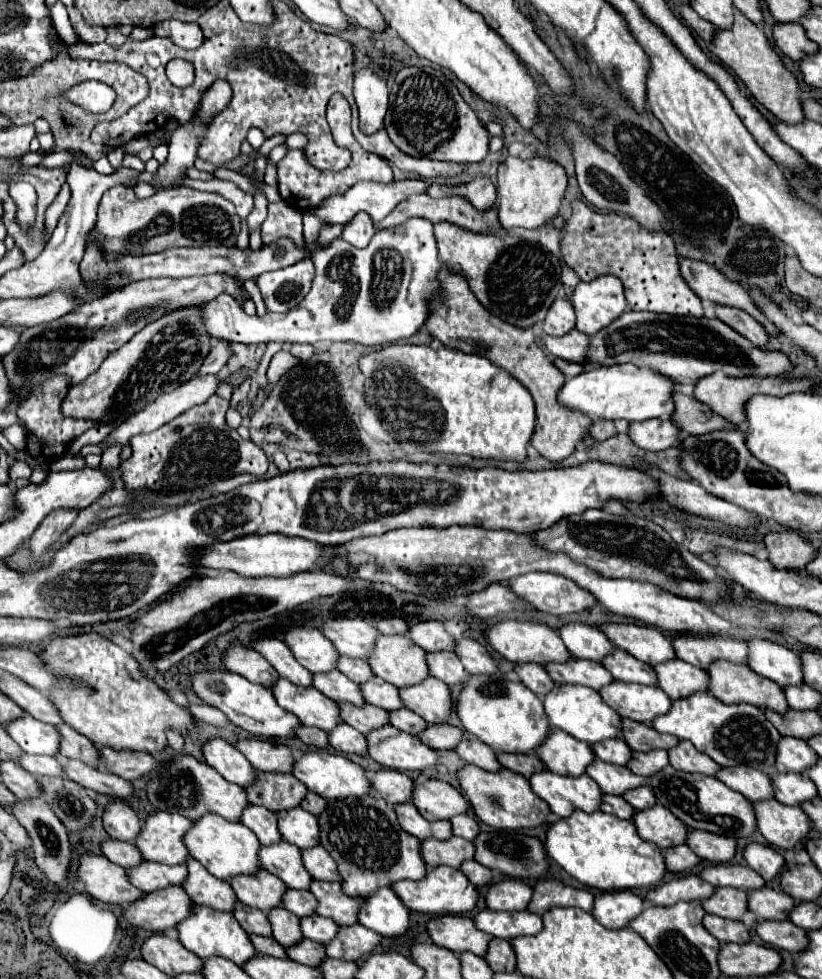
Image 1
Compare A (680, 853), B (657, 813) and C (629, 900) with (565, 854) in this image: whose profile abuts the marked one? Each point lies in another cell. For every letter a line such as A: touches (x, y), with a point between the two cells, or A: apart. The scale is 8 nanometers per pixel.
A: touches (663, 860)
B: touches (642, 838)
C: touches (618, 889)

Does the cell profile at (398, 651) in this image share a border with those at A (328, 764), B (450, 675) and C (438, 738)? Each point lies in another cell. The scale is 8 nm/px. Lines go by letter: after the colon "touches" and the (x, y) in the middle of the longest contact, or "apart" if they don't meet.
A: apart
B: touches (426, 663)
C: apart

